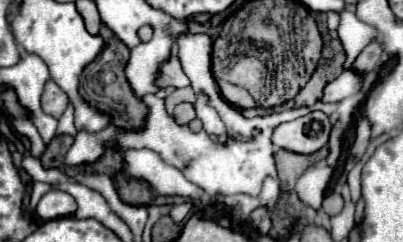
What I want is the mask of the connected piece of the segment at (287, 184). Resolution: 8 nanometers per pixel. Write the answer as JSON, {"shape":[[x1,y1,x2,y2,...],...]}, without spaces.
{"shape":[[277,150,275,152,275,162,277,162,277,172,281,180,281,192,283,194,293,194,295,192,295,182,297,178,313,164,325,160,327,150,319,150,315,154,295,154,287,150]]}

